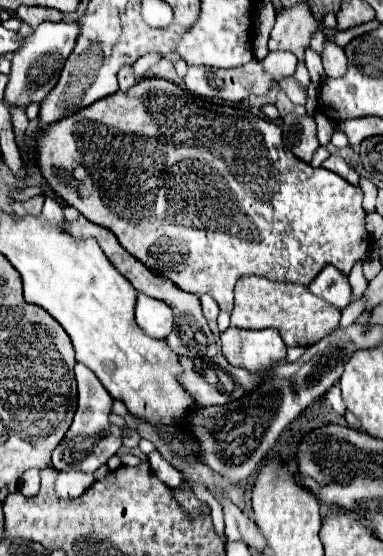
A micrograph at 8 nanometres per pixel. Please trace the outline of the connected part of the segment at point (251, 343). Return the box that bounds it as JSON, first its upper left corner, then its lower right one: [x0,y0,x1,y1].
[221,328,287,372]

